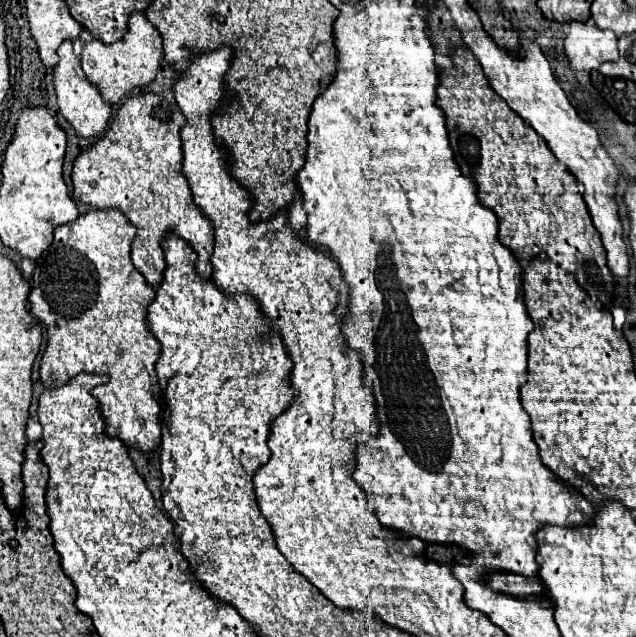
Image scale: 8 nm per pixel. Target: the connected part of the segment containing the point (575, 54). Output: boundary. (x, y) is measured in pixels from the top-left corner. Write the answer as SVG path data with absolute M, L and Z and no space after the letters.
M593 21L571 23L563 49L575 71L597 71L601 63L613 61L619 55L615 33L595 27Z

